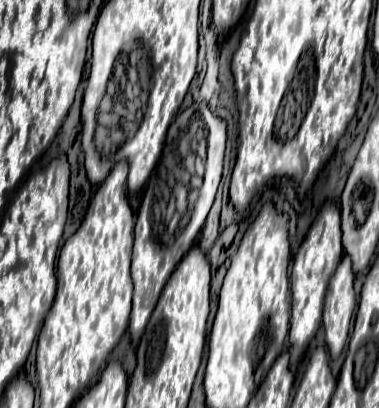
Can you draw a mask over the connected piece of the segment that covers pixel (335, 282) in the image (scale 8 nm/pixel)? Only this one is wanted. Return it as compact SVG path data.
M344 256L336 274L330 280L324 302L324 330L332 360L336 360L346 346L354 308L356 308L354 272L350 258Z

